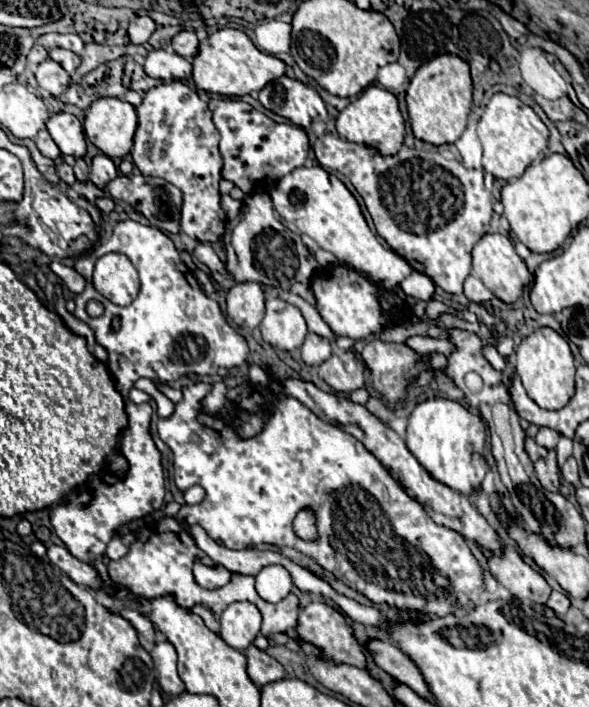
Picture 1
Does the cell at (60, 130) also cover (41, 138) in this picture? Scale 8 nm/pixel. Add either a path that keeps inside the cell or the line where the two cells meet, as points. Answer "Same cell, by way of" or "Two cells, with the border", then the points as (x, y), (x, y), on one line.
Two cells, with the border (46, 128), (50, 132), (52, 139), (56, 142), (57, 148), (60, 148), (61, 155)

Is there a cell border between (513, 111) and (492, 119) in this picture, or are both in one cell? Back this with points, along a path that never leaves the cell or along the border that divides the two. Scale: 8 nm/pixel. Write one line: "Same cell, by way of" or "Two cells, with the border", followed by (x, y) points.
Same cell, by way of (497, 103)

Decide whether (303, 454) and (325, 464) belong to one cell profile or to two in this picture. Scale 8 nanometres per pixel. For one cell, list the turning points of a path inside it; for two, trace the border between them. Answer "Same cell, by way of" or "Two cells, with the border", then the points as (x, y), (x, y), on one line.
Same cell, by way of (321, 466)

